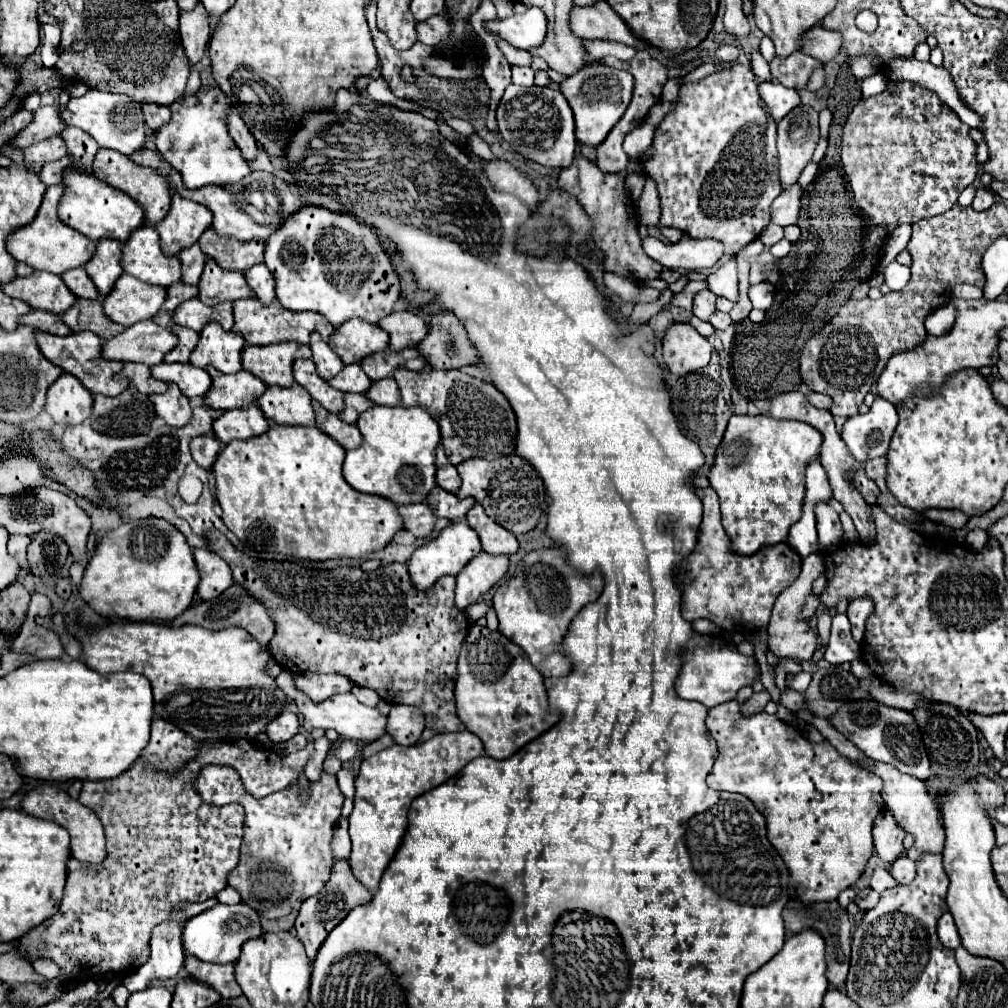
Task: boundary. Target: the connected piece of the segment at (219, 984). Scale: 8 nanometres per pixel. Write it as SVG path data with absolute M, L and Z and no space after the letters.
M185 957L185 971L189 977L195 981L201 981L209 985L213 991L217 991L221 997L241 997L243 991L235 981L235 965L215 965L215 963L205 963L197 957Z

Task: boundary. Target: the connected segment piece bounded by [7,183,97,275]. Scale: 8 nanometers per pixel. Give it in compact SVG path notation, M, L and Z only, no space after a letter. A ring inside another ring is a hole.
M61 183L47 187L37 217L29 225L25 225L25 227L21 227L21 229L17 229L15 233L9 235L7 251L17 261L23 261L23 263L27 263L27 265L31 265L33 269L39 269L39 271L49 271L49 273L63 275L67 269L83 267L95 255L95 249L97 249L95 241L81 235L73 227L65 225L57 217L57 205L59 205L63 193L65 193L65 187Z

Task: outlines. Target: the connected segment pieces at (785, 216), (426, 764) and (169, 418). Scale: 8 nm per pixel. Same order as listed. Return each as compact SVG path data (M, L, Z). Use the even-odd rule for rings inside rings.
M793 183L791 187L783 189L783 193L771 205L771 221L787 227L797 223L799 215L799 201L801 201L801 185Z
M469 731L441 733L419 745L393 745L361 763L355 779L355 807L349 817L349 835L353 841L349 865L353 875L367 887L377 889L383 871L395 857L405 831L411 801L425 791L455 777L471 759L483 755L483 743Z
M173 383L169 385L169 389L165 393L151 395L149 399L153 401L157 415L163 417L165 423L171 427L183 427L185 423L189 423L189 419L193 415L189 399Z

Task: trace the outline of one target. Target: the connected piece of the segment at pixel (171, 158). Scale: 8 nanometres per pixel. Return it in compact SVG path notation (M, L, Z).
M199 89L193 97L181 97L171 105L171 123L157 131L157 149L183 177L189 189L205 185L229 185L239 183L251 173L249 163L243 159L235 141L227 133L227 113L229 97L221 89Z

